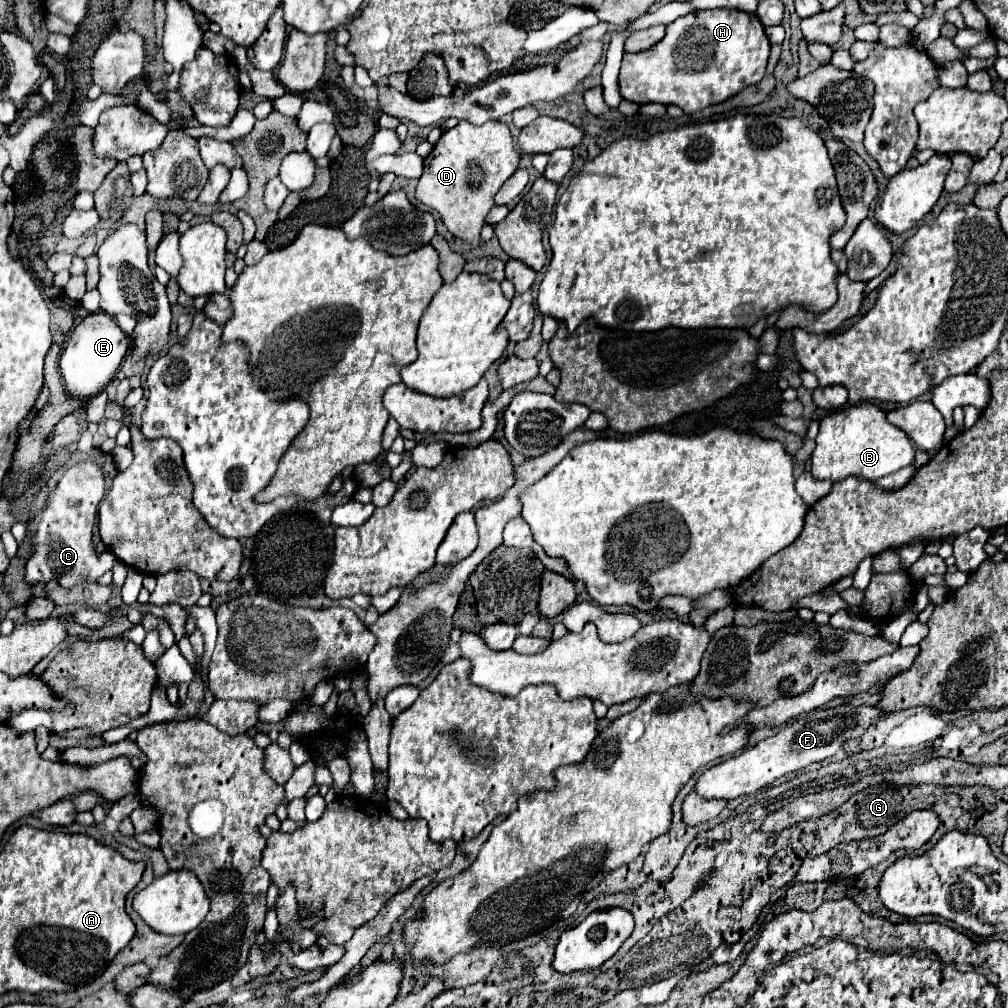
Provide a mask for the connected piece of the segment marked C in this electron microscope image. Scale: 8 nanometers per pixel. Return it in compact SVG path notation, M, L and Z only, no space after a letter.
M80 462L64 472L38 524L38 532L34 538L34 554L26 564L26 580L30 584L60 580L64 588L72 588L74 584L84 580L96 582L104 572L112 570L114 554L104 552L98 556L92 546L92 528L96 524L98 504L104 494L104 472L96 462Z

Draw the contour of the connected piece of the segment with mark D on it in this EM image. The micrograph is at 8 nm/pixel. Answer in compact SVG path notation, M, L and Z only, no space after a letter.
M492 120L492 122L486 122L482 126L460 122L456 128L446 130L440 136L440 140L434 144L432 152L426 156L424 174L420 176L420 182L416 188L416 198L422 204L436 210L442 216L444 226L456 238L462 238L462 240L470 242L472 246L478 246L480 244L480 230L484 226L484 218L486 218L488 210L494 206L494 196L502 188L502 184L518 170L520 158L522 158L522 154L516 148L512 132L504 122Z

